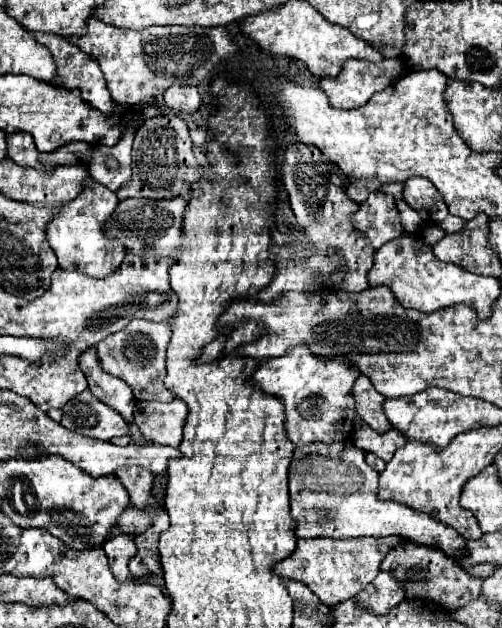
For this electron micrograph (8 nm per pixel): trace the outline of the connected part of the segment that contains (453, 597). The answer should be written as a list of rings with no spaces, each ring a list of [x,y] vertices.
[[[402,542],[396,548],[392,548],[386,558],[380,564],[382,570],[394,572],[394,576],[402,582],[408,584],[406,598],[422,598],[440,604],[446,610],[456,610],[464,604],[468,604],[472,598],[480,596],[482,590],[482,580],[468,576],[454,560],[450,560],[446,554],[442,554],[436,548],[428,546],[416,546],[412,542]]]

